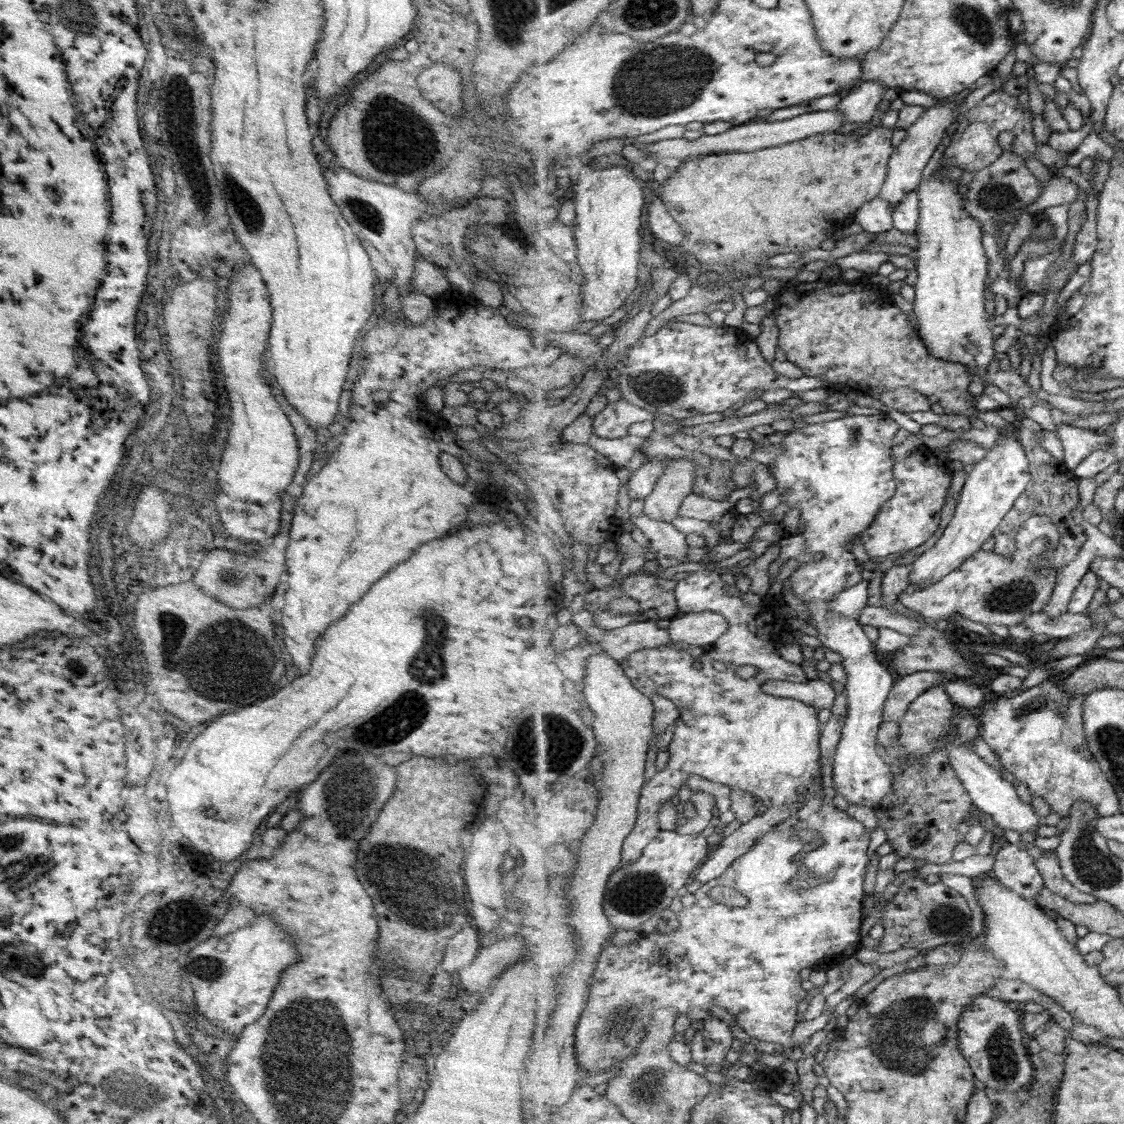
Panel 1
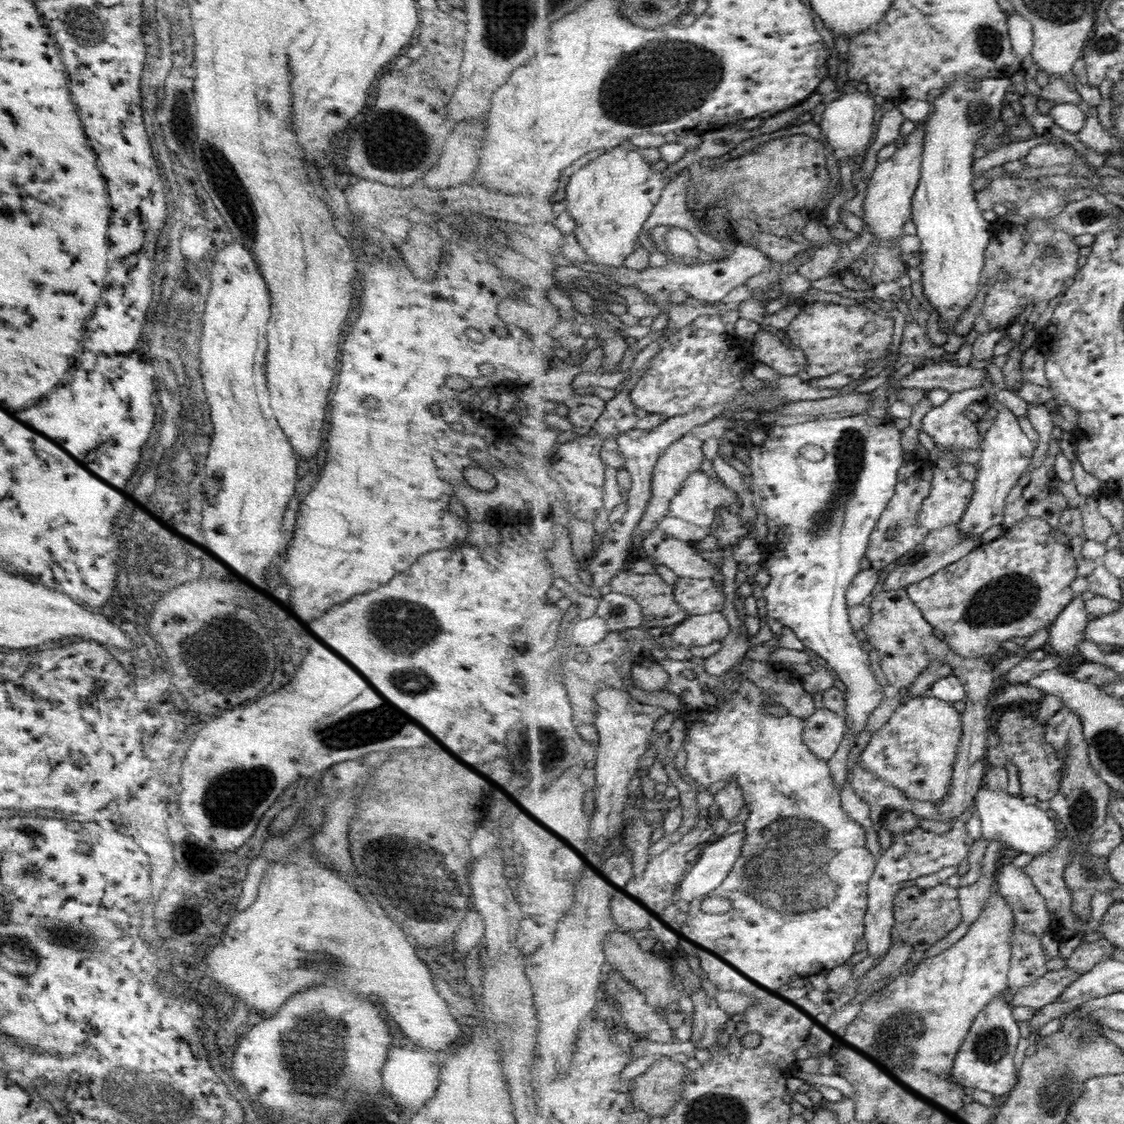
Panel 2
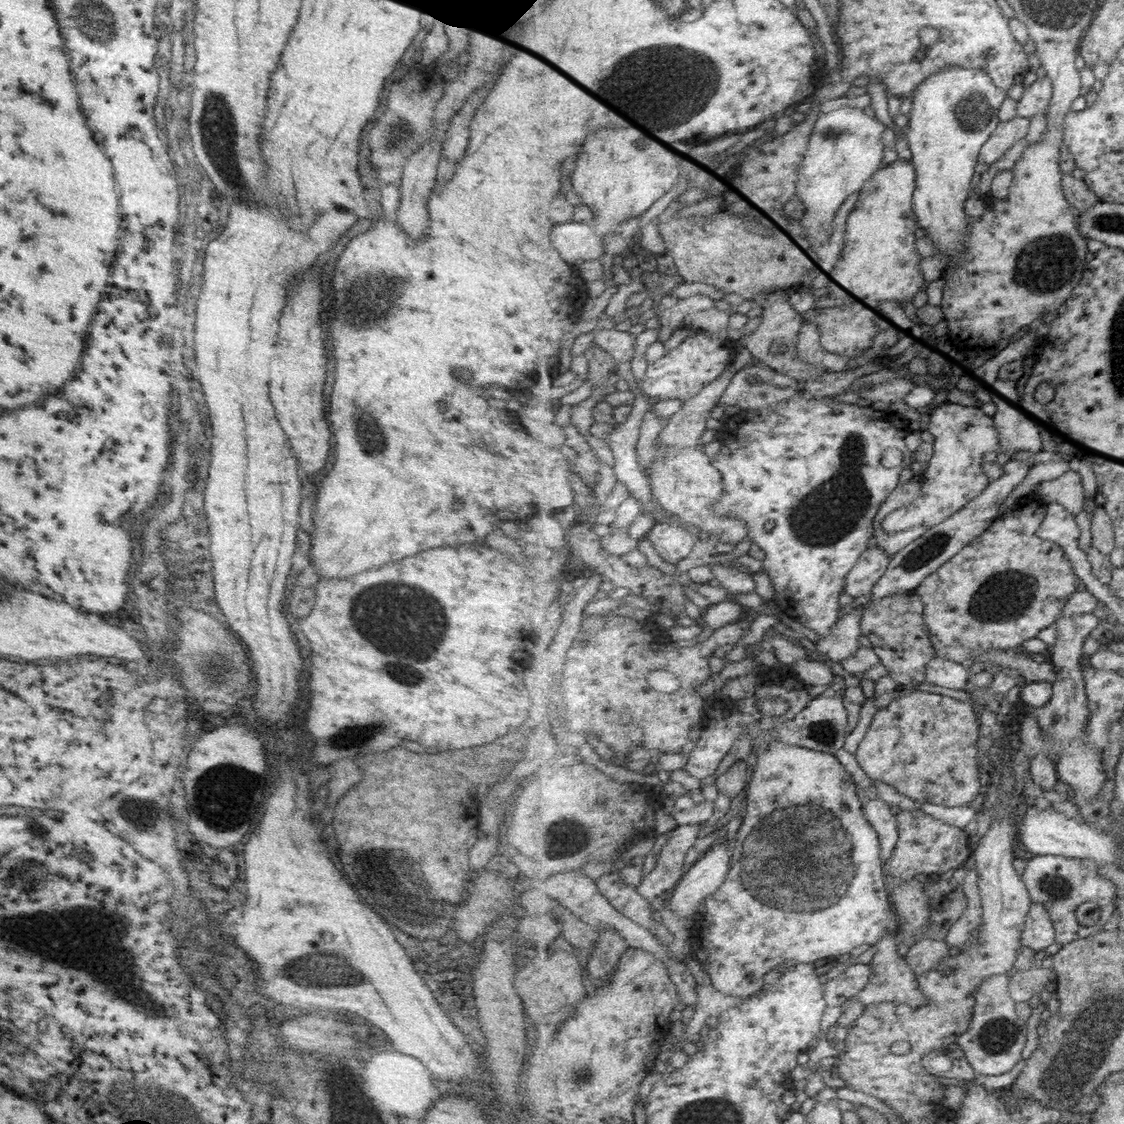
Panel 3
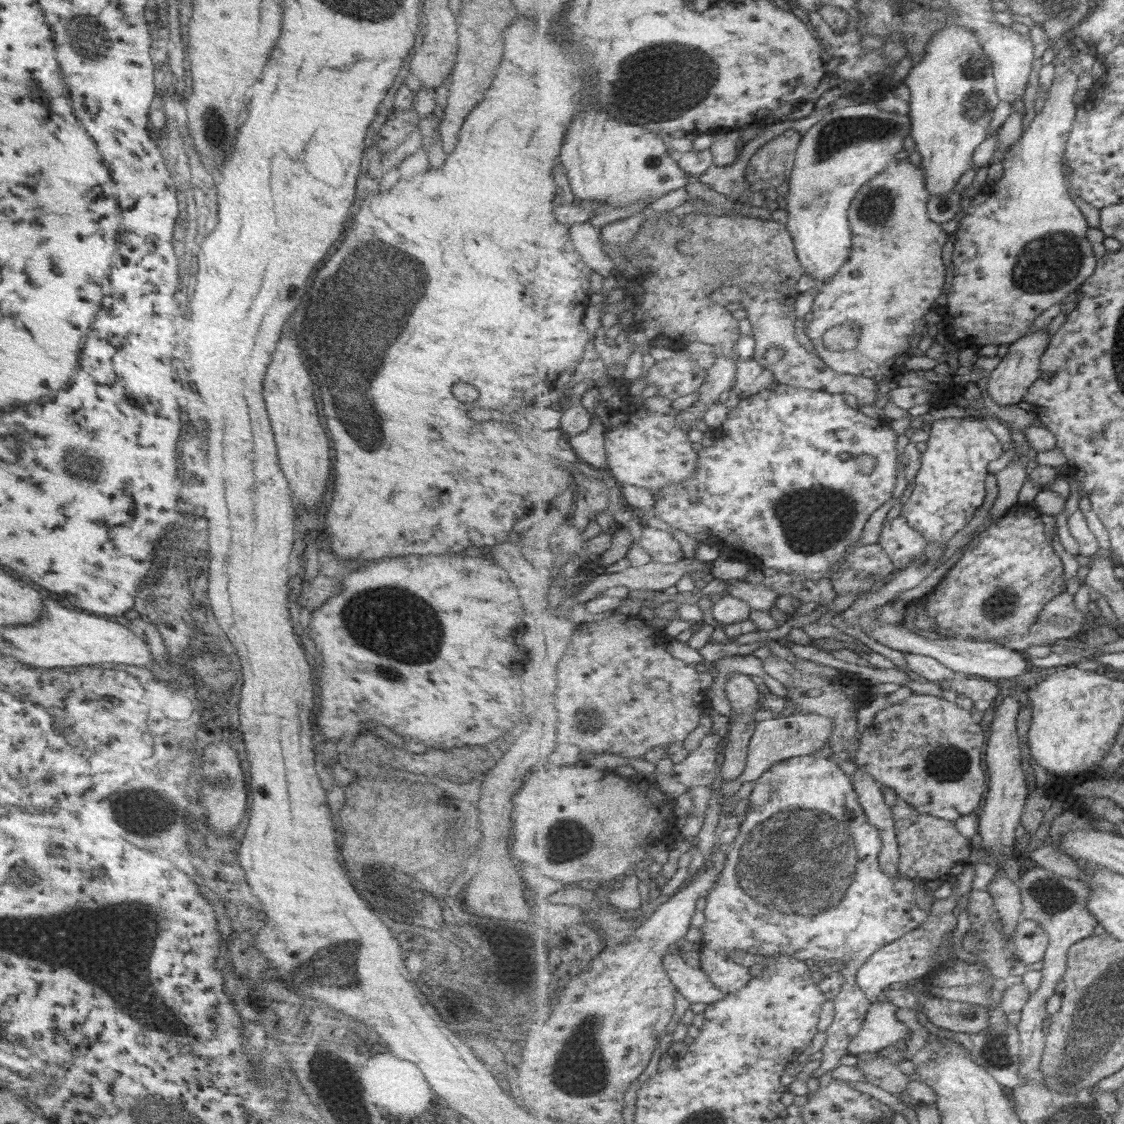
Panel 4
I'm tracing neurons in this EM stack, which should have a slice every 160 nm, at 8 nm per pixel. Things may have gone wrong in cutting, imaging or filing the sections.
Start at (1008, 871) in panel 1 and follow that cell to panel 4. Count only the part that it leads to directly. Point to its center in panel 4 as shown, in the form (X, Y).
(1032, 942)

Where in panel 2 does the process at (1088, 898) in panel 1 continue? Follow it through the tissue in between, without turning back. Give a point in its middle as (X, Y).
(1048, 871)

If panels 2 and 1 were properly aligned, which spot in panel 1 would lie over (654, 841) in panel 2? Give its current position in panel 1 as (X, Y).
(659, 834)

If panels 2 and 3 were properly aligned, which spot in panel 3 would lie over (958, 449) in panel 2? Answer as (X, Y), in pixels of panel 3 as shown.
(964, 440)

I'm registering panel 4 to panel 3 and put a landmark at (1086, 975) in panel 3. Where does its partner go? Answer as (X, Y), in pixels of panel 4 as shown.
(1085, 977)

